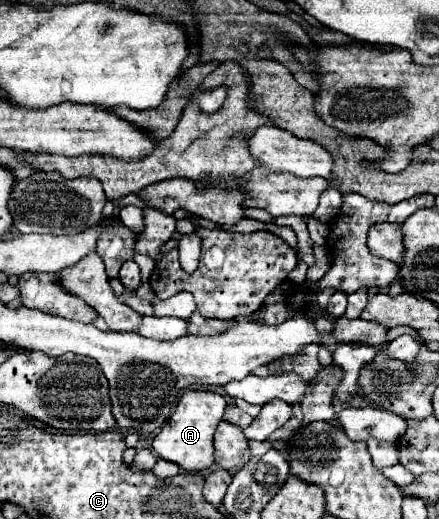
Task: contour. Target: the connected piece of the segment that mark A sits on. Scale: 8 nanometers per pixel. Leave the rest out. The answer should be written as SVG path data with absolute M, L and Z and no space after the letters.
M185 389L173 415L153 439L155 453L165 461L177 463L185 471L209 469L213 465L213 433L217 429L217 423L223 419L223 411L225 411L223 395L209 389Z

